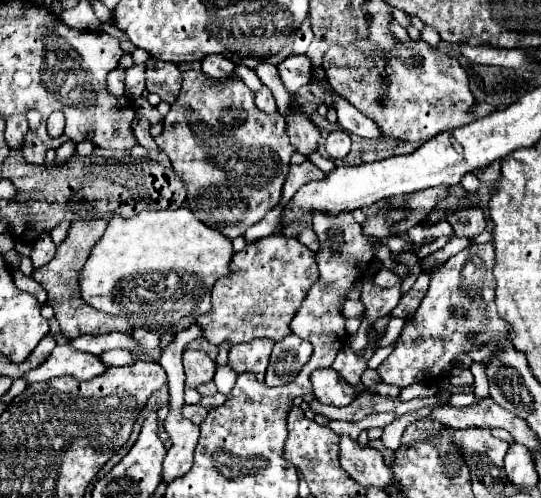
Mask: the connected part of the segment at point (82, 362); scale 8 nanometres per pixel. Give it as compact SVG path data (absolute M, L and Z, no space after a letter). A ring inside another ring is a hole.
M66 343L66 345L56 345L50 357L36 369L30 369L26 375L22 375L22 379L26 379L28 383L36 383L36 381L50 381L52 377L60 375L72 375L80 381L88 381L100 375L104 369L106 365L100 361L100 357L78 351Z

